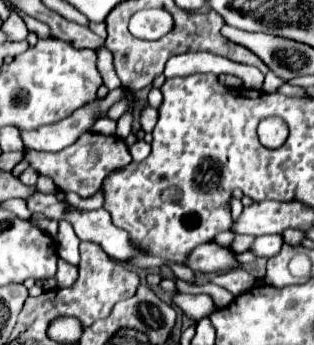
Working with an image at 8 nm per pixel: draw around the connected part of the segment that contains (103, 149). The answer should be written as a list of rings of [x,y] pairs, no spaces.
[[[91,131],[83,133],[83,137],[79,137],[73,145],[69,145],[67,149],[61,149],[59,153],[35,153],[35,149],[27,149],[23,159],[39,175],[53,179],[53,183],[57,185],[59,191],[65,191],[65,193],[75,191],[81,197],[91,197],[101,187],[101,183],[109,171],[131,163],[129,149],[121,137],[101,135],[101,133],[91,133]]]

